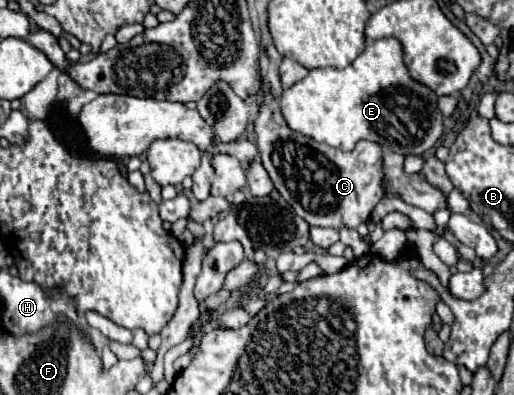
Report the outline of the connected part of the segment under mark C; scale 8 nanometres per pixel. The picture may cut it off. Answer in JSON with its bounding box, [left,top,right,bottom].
[254,91,384,229]

